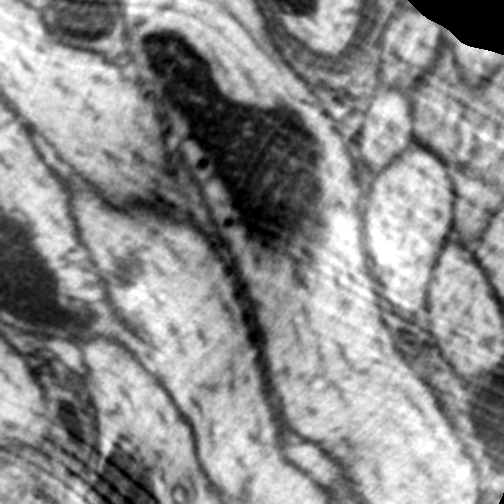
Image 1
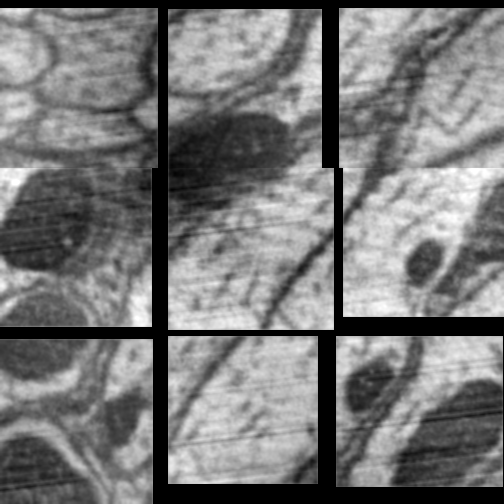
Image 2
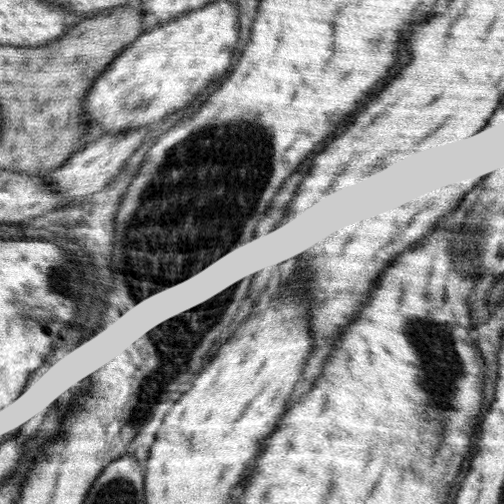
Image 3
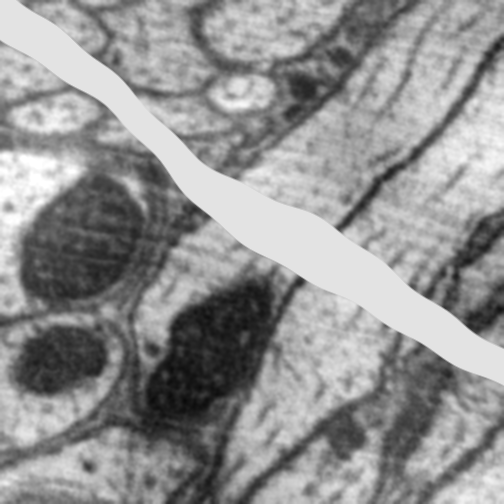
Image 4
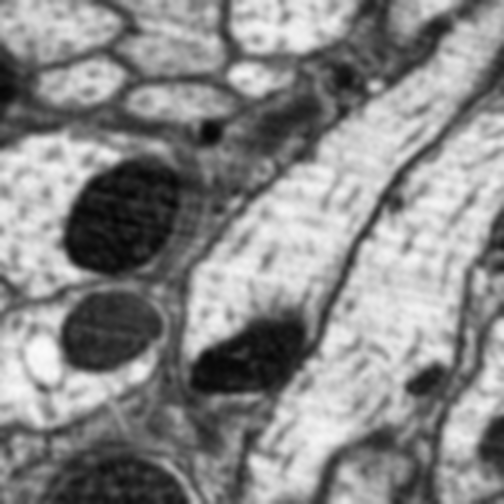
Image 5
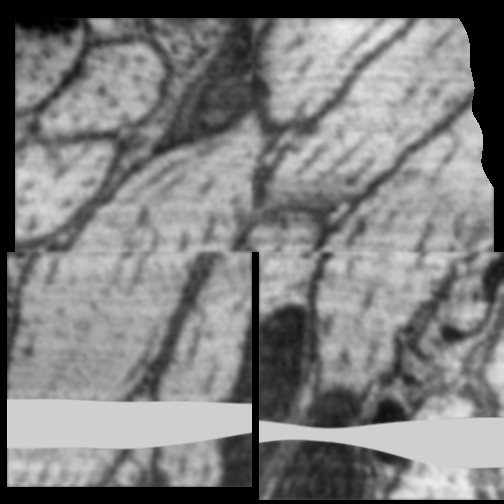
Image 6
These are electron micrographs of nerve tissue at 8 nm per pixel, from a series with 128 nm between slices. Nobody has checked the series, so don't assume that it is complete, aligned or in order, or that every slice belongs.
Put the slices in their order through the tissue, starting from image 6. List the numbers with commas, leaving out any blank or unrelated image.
6, 1, 3, 2, 5, 4

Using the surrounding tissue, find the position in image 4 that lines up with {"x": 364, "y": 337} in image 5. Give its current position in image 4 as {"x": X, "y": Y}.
{"x": 297, "y": 366}

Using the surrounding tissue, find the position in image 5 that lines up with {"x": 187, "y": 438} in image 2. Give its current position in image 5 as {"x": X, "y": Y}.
{"x": 260, "y": 437}

